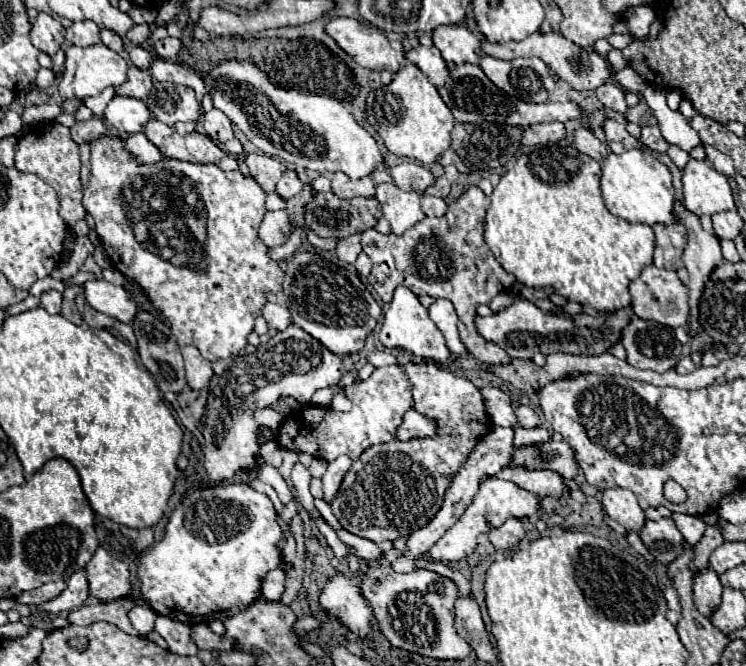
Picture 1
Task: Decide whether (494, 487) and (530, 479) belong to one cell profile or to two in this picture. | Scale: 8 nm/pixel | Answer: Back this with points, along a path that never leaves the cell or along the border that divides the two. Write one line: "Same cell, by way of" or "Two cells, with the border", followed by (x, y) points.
Two cells, with the border (502, 478), (514, 482), (514, 484), (517, 484), (524, 490), (528, 490), (528, 492), (532, 492), (532, 494), (537, 494), (541, 499)

